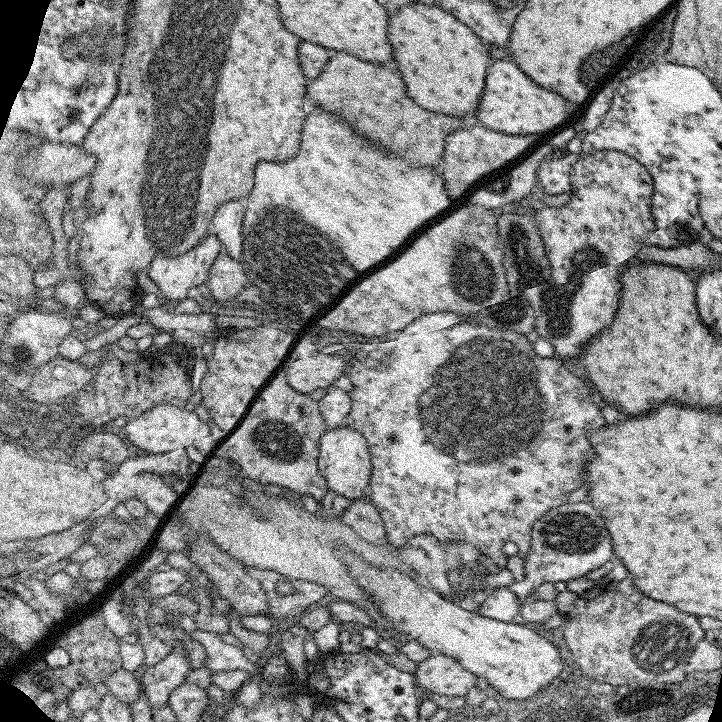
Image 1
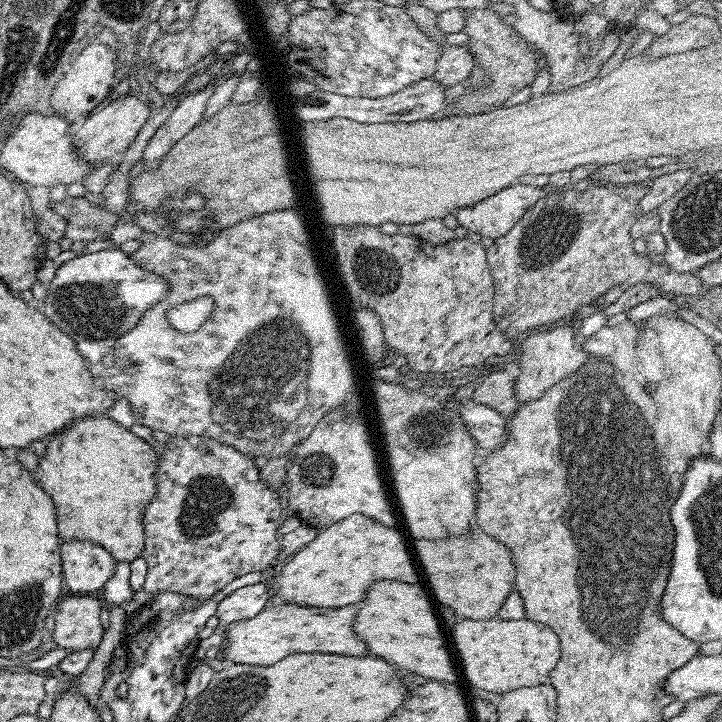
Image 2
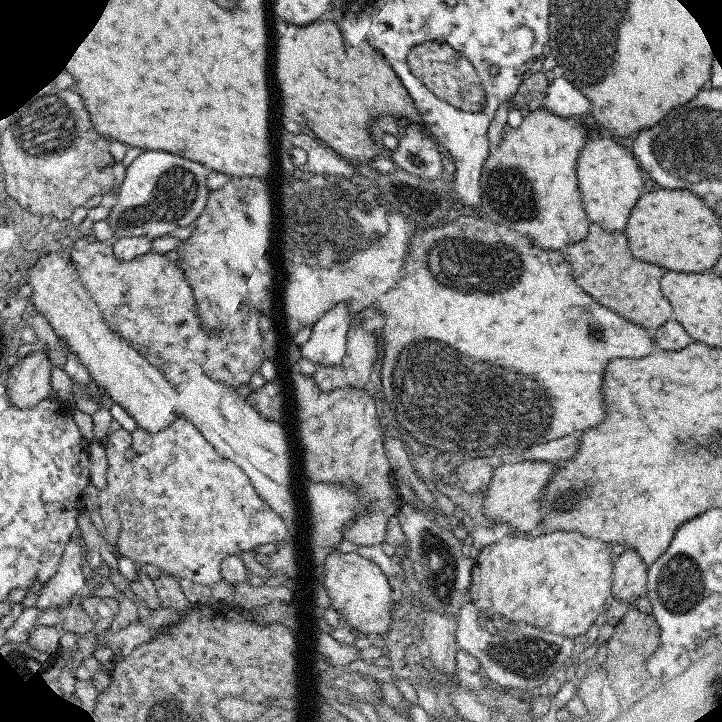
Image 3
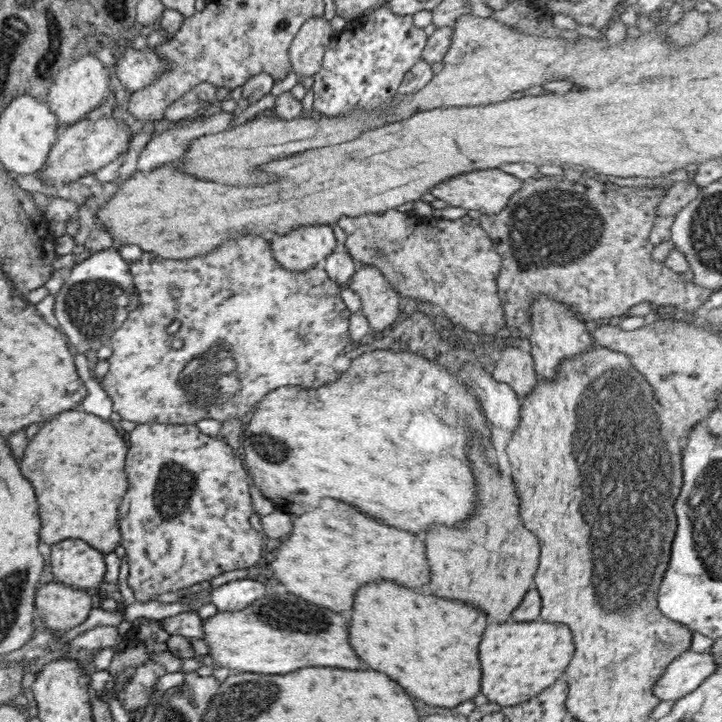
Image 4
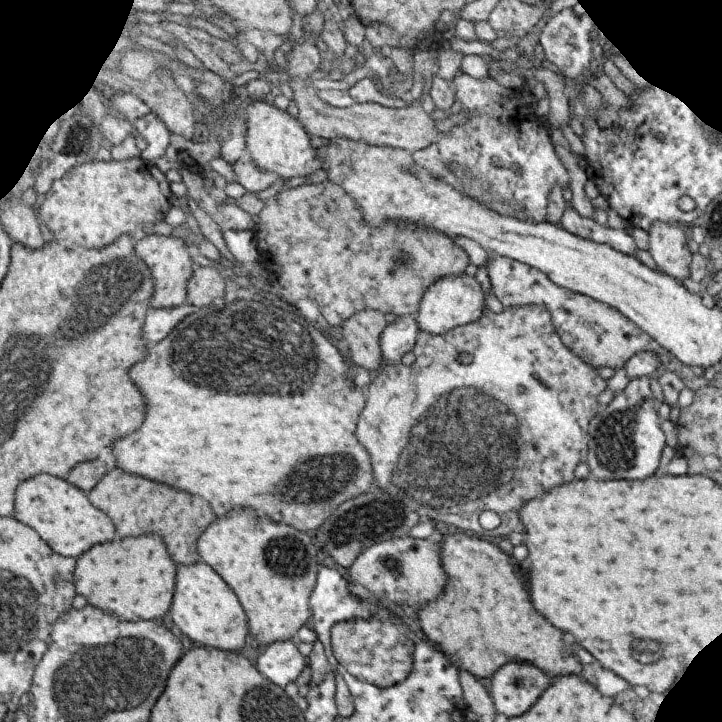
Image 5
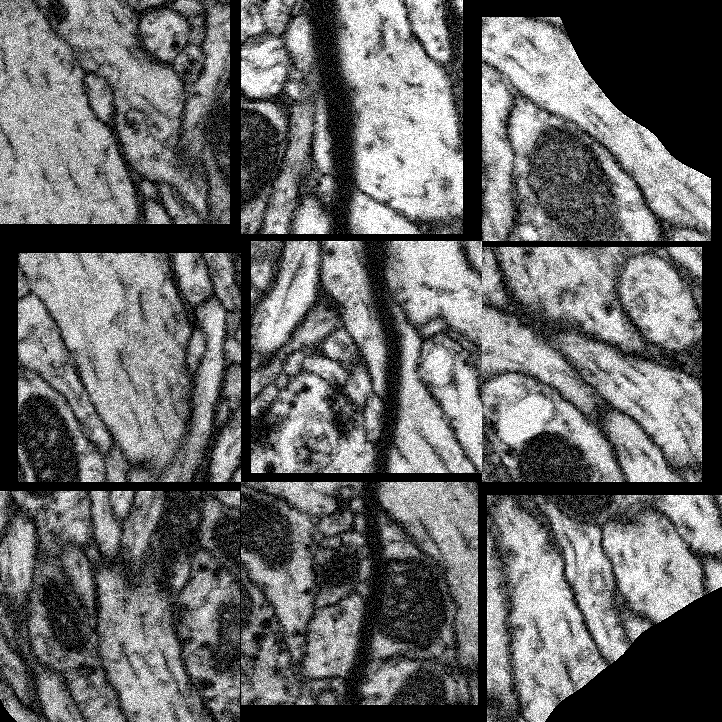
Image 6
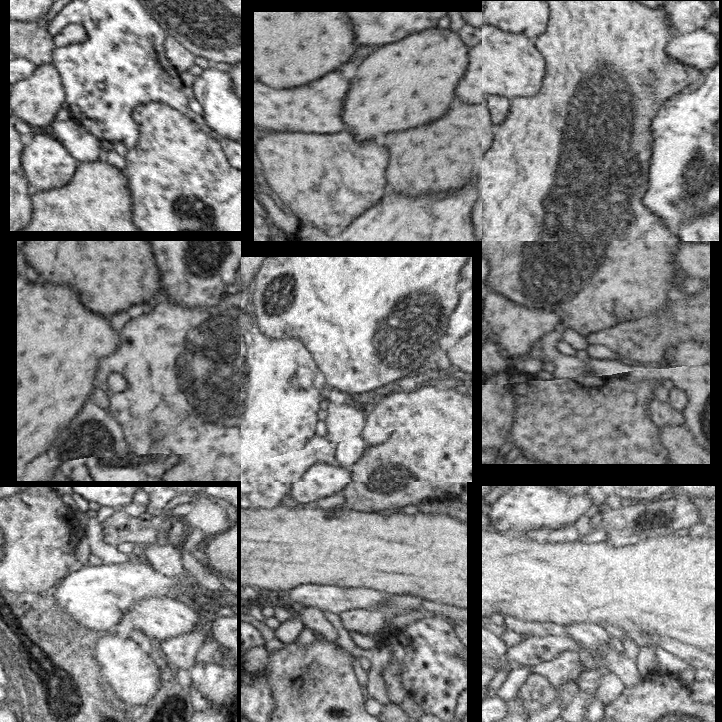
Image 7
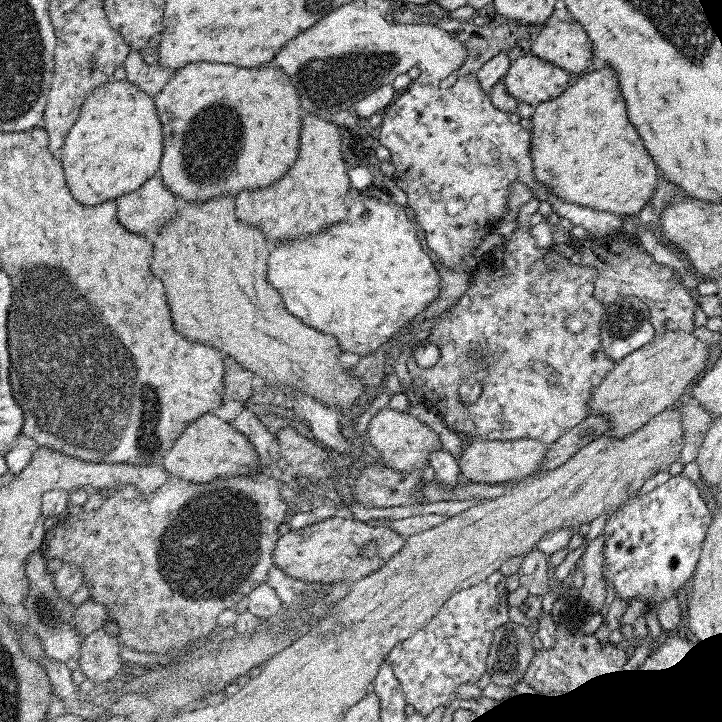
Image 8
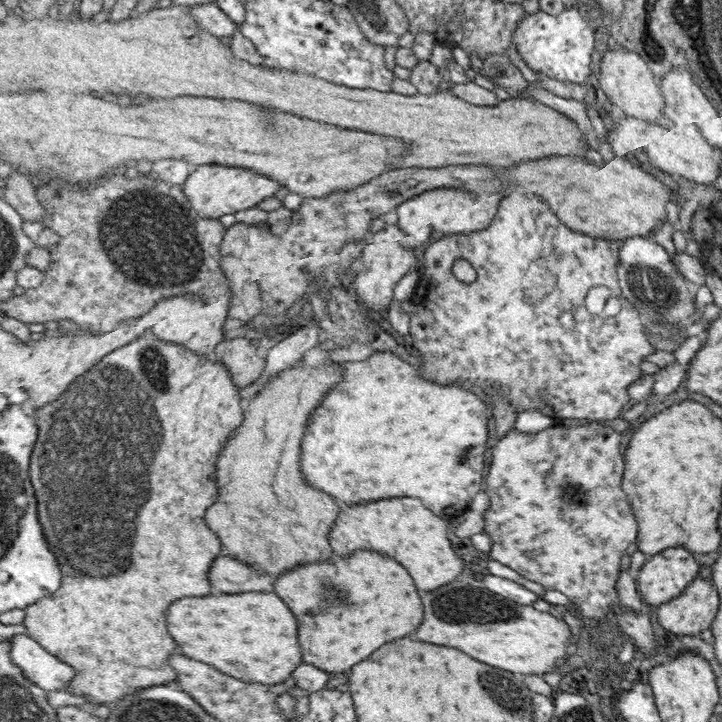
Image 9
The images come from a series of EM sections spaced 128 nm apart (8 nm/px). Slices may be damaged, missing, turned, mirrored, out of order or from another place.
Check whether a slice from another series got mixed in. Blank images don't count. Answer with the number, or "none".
6

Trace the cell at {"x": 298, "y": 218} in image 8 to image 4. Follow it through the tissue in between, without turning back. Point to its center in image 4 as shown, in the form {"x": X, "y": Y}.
{"x": 337, "y": 547}

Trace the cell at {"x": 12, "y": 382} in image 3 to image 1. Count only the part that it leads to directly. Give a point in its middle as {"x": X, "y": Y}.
{"x": 443, "y": 675}

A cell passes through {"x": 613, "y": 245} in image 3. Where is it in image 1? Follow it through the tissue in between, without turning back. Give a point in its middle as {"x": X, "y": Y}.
{"x": 354, "y": 85}

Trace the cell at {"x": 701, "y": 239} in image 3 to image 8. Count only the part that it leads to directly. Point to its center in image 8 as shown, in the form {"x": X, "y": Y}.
{"x": 227, "y": 127}

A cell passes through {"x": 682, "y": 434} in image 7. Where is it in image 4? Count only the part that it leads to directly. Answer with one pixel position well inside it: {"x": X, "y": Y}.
{"x": 677, "y": 196}

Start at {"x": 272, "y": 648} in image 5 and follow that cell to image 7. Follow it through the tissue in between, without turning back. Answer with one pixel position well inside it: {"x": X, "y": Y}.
{"x": 222, "y": 114}

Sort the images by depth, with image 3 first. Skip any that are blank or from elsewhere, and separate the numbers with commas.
3, 5, 1, 7, 2, 4, 9, 8

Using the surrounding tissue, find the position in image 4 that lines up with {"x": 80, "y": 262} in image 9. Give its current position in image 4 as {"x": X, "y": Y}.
{"x": 633, "y": 244}

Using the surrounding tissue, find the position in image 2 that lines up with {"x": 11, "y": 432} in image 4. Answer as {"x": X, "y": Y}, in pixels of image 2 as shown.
{"x": 18, "y": 433}

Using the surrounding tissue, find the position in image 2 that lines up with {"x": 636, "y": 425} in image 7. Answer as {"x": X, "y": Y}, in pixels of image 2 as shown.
{"x": 611, "y": 232}

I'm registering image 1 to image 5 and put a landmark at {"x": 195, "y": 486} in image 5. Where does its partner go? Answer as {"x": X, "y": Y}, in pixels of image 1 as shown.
{"x": 402, "y": 156}

